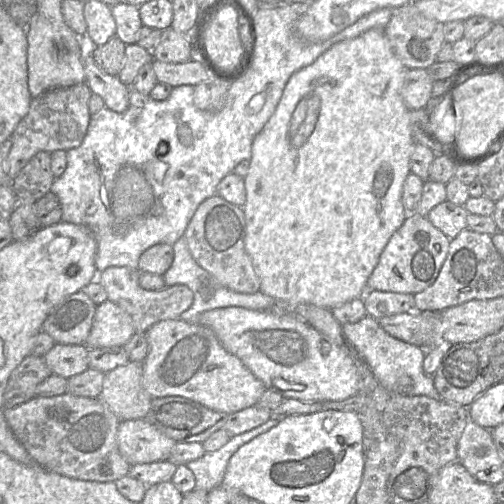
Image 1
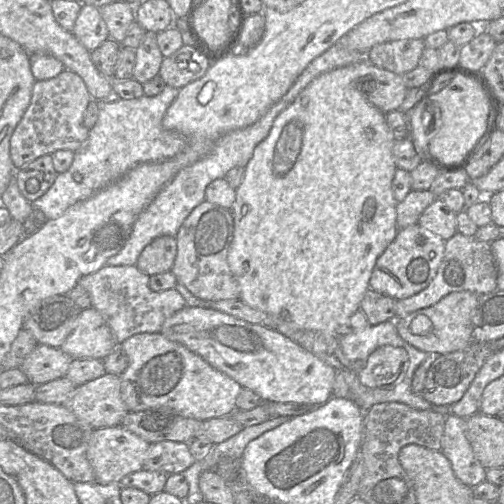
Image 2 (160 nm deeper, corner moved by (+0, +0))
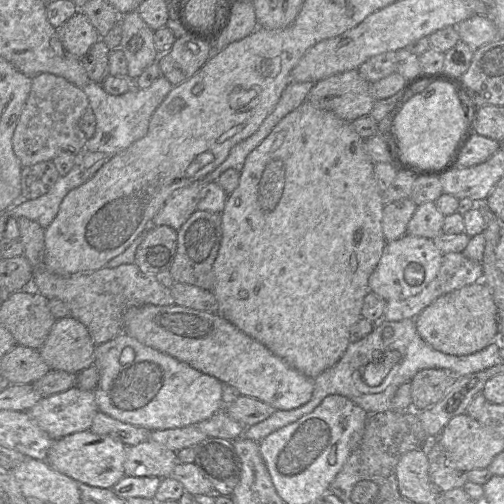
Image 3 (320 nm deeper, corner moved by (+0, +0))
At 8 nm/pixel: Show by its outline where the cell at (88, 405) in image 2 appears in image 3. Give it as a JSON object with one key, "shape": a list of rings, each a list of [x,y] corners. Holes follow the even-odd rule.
{"shape":[[[73,386],[43,397],[27,412],[51,439],[56,440],[89,430],[99,409],[93,390]]]}

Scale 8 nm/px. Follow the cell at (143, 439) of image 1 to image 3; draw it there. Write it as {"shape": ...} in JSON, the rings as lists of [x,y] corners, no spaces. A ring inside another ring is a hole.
{"shape":[[[90,430],[77,432],[54,440],[46,458],[54,470],[93,487],[112,489],[124,476],[127,446],[122,442]]]}

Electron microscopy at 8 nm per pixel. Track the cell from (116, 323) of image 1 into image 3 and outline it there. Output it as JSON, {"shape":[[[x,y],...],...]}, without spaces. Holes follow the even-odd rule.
{"shape":[[[69,315],[56,319],[38,350],[50,370],[78,373],[93,365],[95,347],[87,328]]]}

